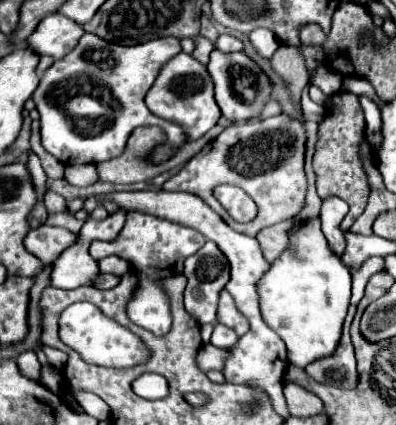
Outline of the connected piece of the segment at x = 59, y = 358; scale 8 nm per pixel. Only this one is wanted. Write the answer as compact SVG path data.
M43 347L43 353L47 355L49 363L55 367L63 367L67 363L67 353L63 353L63 351L57 351L53 347Z

